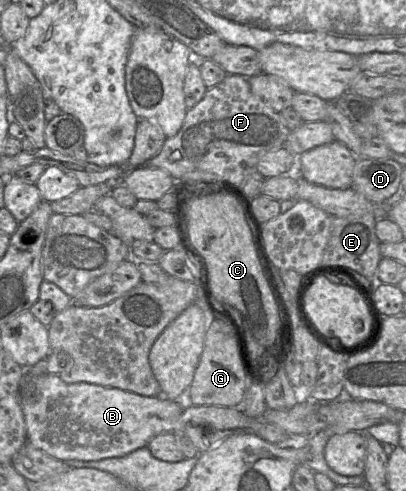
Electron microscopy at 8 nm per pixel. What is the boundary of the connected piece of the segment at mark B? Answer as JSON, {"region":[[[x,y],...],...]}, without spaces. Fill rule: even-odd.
{"region":[[[26,371],[18,389],[26,427],[27,443],[62,461],[95,461],[122,457],[137,449],[147,447],[157,435],[182,433],[182,413],[186,406],[185,396],[180,400],[169,400],[161,396],[142,396],[119,388],[105,387],[87,382],[65,383],[58,375],[45,373],[33,375]]]}

